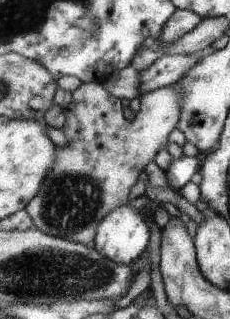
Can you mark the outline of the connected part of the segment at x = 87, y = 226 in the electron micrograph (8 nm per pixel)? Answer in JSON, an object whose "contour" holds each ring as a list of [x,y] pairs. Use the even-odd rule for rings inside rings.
{"contour":[[[210,46],[202,51],[197,51],[197,53],[193,53],[192,55],[162,55],[156,61],[153,61],[153,64],[149,69],[139,72],[139,75],[141,75],[141,91],[143,91],[143,95],[139,99],[141,101],[141,109],[139,109],[139,112],[137,112],[137,116],[133,121],[127,121],[127,119],[125,119],[122,101],[117,97],[114,97],[113,94],[110,94],[101,82],[83,82],[75,91],[73,91],[72,101],[69,103],[69,106],[64,109],[65,117],[67,119],[65,119],[65,125],[63,125],[62,129],[63,132],[65,132],[65,136],[68,137],[68,145],[67,147],[58,147],[58,153],[56,155],[58,159],[55,160],[55,167],[47,175],[46,181],[42,185],[42,191],[39,192],[38,196],[26,207],[27,213],[29,213],[29,216],[33,219],[34,227],[39,229],[42,233],[47,233],[54,237],[66,238],[68,241],[75,241],[76,243],[87,244],[91,239],[95,240],[98,226],[102,224],[103,217],[106,217],[107,213],[110,213],[113,209],[119,208],[119,205],[129,203],[129,189],[135,185],[135,181],[137,181],[141,169],[143,169],[145,165],[154,162],[154,158],[158,156],[159,149],[168,145],[167,137],[169,137],[169,133],[178,127],[179,120],[182,117],[183,95],[185,95],[185,93],[181,91],[181,85],[179,85],[178,81],[183,79],[183,75],[187,75],[189,71],[191,71],[191,67],[195,67],[195,63],[199,65],[201,59],[205,59],[205,57],[211,55],[211,53],[213,53],[213,47]]]}

